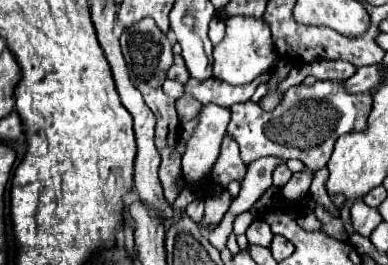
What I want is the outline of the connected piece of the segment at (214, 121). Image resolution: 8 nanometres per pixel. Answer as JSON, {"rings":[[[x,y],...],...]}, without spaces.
{"rings":[[[214,103],[203,106],[199,111],[199,121],[193,129],[193,135],[185,141],[187,149],[183,155],[183,173],[185,183],[203,183],[209,179],[217,157],[221,141],[227,133],[231,119],[228,108],[222,108]]]}

